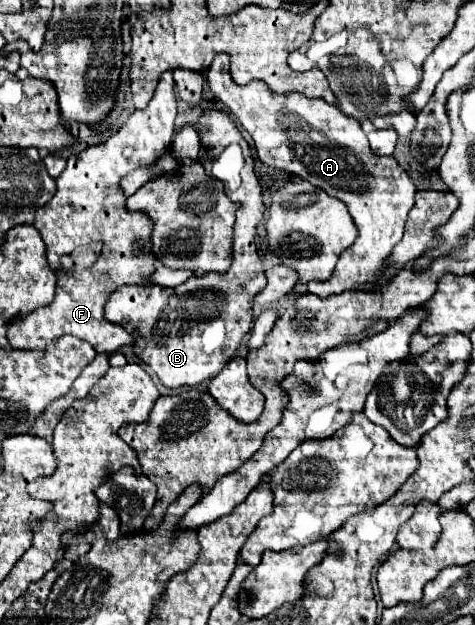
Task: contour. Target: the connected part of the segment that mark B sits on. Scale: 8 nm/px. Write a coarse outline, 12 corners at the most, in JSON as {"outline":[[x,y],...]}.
{"outline":[[222,111],[200,115],[202,163],[242,147],[228,273],[122,285],[104,319],[168,389],[220,373],[266,285],[250,147]]}

